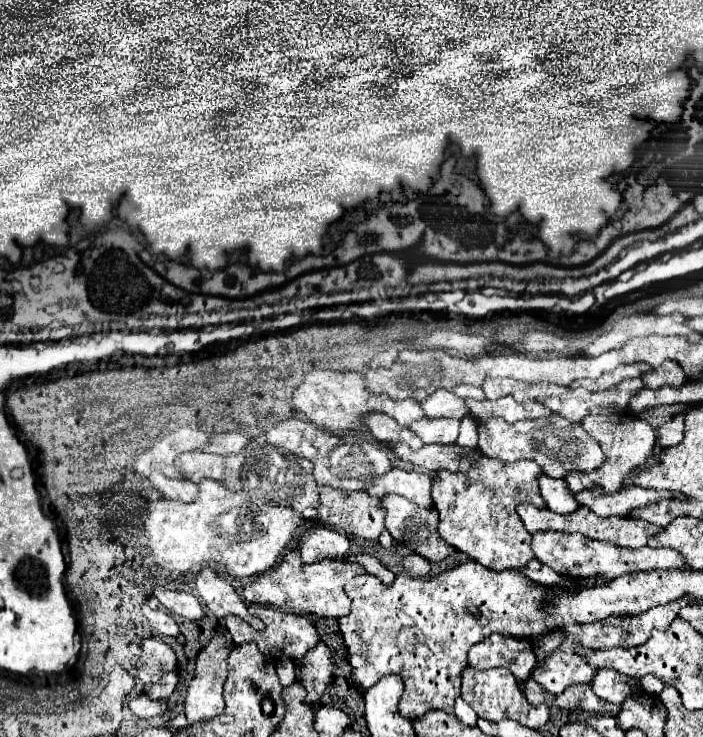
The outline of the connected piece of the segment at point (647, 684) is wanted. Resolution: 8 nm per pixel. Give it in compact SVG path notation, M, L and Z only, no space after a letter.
M646 675L646 677L642 677L640 683L642 683L644 691L654 693L654 695L658 695L658 693L664 689L664 683L662 683L658 677L654 677L654 675Z

